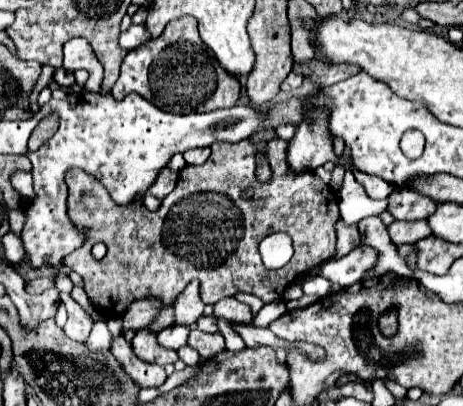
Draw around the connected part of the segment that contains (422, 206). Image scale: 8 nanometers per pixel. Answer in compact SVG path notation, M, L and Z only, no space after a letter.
M394 188L394 192L388 196L388 212L396 220L424 220L436 210L436 202L432 198L426 198L424 194L416 190L400 190Z

